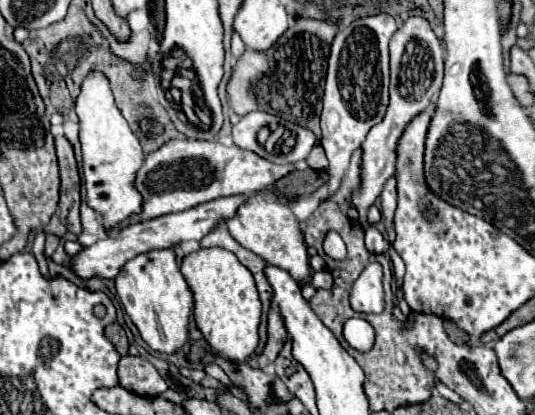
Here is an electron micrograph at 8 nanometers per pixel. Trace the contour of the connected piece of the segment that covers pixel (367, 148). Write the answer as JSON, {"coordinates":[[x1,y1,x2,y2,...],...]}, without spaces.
{"coordinates":[[408,17,402,27,392,35,390,41,390,103,386,109,386,115,382,123,374,125,366,141,362,143,362,187,358,193,352,195,352,203,358,209,358,223,363,230,369,227,367,221,368,207,376,201,376,197,382,193,382,187,388,177,396,171,396,159,398,159,398,139,402,137,402,131,408,127,408,123,420,115,430,103,432,97,442,87,442,45,436,33,432,31,430,23,424,17]]}

